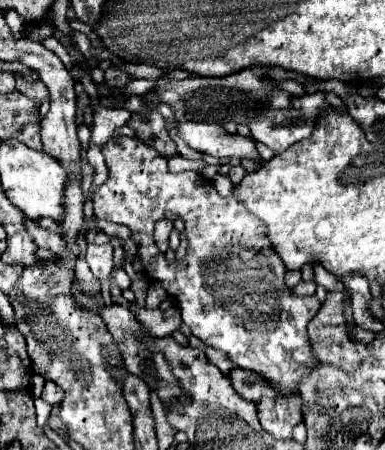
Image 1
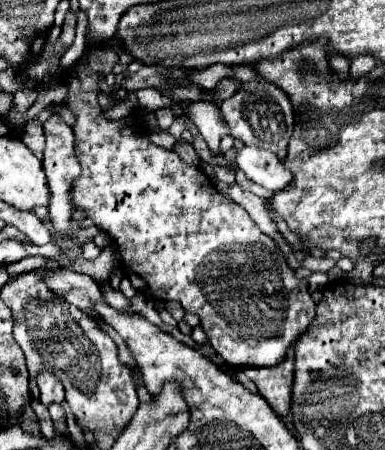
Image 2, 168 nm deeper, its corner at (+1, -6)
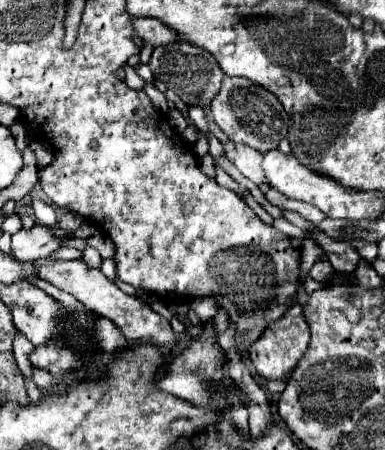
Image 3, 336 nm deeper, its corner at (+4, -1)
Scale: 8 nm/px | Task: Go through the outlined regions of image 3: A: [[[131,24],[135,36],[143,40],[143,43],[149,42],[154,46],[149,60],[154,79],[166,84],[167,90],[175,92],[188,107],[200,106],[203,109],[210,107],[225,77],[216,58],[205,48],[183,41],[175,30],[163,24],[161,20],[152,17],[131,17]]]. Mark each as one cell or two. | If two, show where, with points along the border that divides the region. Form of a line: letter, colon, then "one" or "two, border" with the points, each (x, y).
A: two, border (182, 41), (171, 41), (164, 45), (157, 45), (154, 48)

